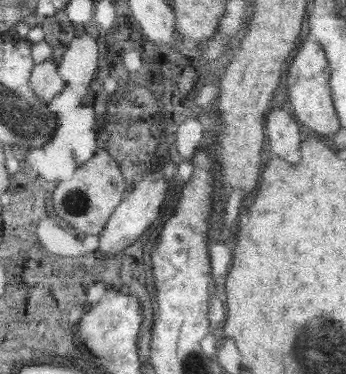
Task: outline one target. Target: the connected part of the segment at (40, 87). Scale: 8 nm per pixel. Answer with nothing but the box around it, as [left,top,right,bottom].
[29,57,65,102]

